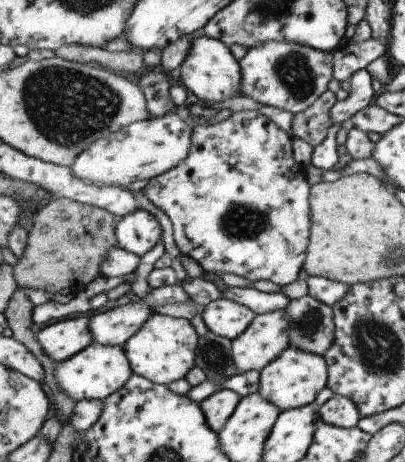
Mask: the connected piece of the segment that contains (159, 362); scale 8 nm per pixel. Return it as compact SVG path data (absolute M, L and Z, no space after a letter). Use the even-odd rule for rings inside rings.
M156 313L124 345L135 373L149 378L159 385L169 385L186 379L188 373L197 365L196 351L199 336L190 319L175 318Z

